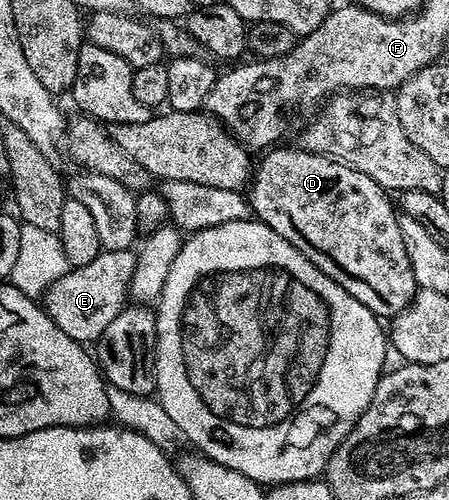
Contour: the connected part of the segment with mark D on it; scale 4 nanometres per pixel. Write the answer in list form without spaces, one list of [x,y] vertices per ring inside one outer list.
[[[273,148],[264,155],[265,159],[261,163],[256,163],[255,169],[252,171],[251,181],[247,186],[247,197],[249,199],[250,211],[255,215],[256,221],[262,222],[264,226],[270,226],[275,232],[279,232],[279,236],[287,236],[287,244],[295,245],[295,228],[301,234],[297,240],[299,244],[313,244],[313,246],[321,246],[323,252],[327,254],[317,254],[319,262],[325,262],[324,268],[331,268],[328,272],[335,274],[335,280],[339,280],[339,285],[347,288],[347,292],[351,292],[351,296],[355,296],[355,300],[359,300],[359,304],[363,304],[363,308],[367,308],[370,312],[377,315],[382,320],[392,320],[397,314],[408,308],[410,302],[416,297],[419,291],[415,276],[411,272],[411,264],[407,256],[407,248],[403,244],[403,232],[401,231],[401,219],[398,209],[389,203],[390,195],[379,184],[375,184],[375,180],[371,180],[371,176],[367,176],[363,172],[359,172],[355,168],[348,166],[346,162],[339,162],[336,158],[328,158],[322,154],[312,154],[300,148],[294,150],[281,150],[285,148]]]

